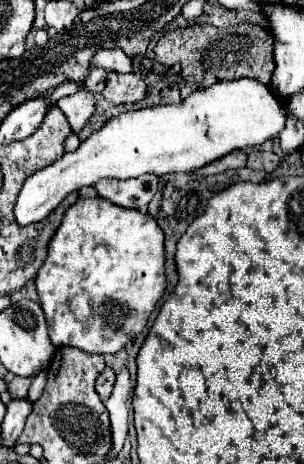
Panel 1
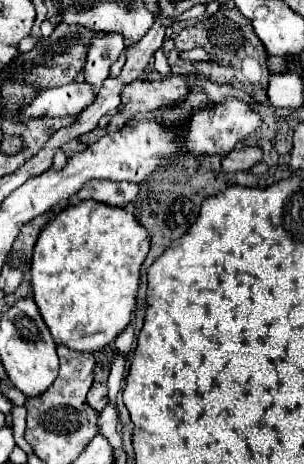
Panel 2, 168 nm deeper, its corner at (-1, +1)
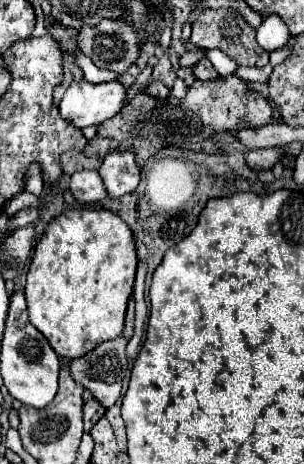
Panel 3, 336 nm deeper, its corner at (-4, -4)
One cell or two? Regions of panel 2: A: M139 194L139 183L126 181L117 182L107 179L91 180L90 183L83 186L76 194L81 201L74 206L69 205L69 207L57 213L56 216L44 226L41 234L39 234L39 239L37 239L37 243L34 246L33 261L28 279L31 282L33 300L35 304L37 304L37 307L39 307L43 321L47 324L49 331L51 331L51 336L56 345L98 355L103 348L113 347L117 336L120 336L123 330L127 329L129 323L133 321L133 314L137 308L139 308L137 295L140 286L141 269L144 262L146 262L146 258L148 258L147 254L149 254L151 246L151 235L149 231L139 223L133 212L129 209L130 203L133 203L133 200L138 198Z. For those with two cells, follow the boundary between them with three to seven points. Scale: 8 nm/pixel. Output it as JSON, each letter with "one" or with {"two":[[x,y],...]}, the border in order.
{"A":{"two":[[81,201],[84,199],[95,199],[105,204],[128,208]]}}

